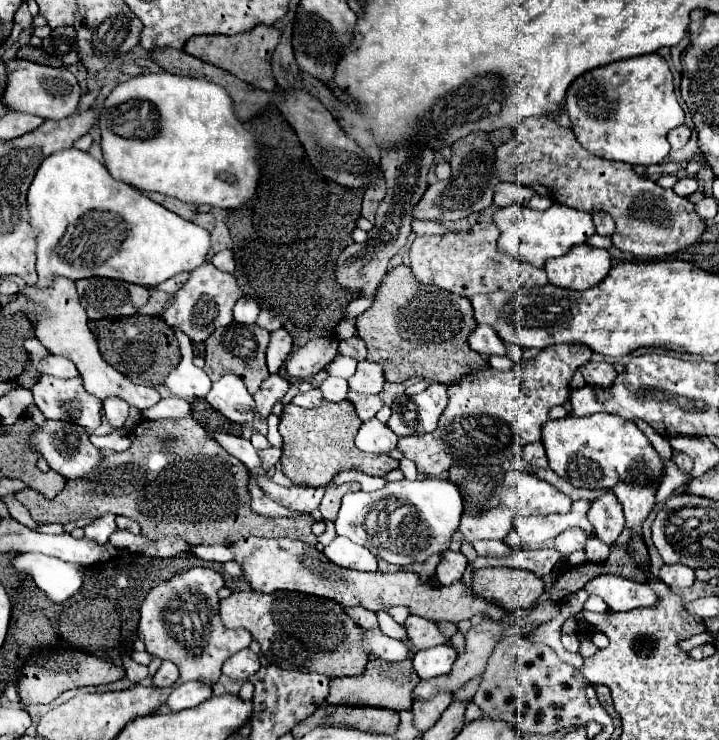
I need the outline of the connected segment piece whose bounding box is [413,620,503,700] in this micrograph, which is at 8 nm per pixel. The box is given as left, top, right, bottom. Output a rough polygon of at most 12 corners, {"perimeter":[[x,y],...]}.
{"perimeter":[[473,626],[449,676],[421,680],[413,700],[455,694],[483,674],[503,626]]}

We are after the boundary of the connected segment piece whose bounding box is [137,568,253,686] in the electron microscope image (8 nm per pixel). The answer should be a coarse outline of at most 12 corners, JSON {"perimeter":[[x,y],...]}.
{"perimeter":[[213,568],[155,586],[139,638],[171,660],[177,684],[215,684],[251,644],[219,618]]}

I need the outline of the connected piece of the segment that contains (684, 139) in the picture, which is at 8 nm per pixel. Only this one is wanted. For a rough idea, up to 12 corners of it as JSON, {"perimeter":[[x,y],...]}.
{"perimeter":[[685,124],[669,132],[671,148],[683,148],[691,138]]}

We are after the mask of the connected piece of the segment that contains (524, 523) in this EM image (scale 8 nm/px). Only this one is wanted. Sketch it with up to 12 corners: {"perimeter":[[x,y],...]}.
{"perimeter":[[589,502],[567,514],[515,516],[521,542],[539,546],[573,526],[591,532]]}

